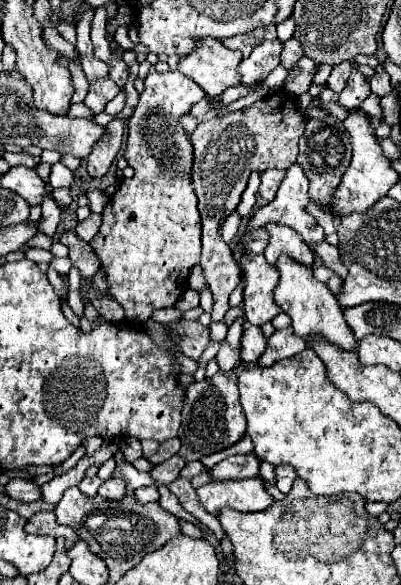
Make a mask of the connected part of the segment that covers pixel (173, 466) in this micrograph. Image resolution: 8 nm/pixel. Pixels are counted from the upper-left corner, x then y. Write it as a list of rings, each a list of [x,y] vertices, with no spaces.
[[[174,455],[172,459],[156,465],[156,467],[150,471],[150,477],[156,481],[156,485],[170,485],[172,481],[176,481],[176,477],[178,477],[180,469],[184,467],[184,463],[186,463],[186,461],[184,461],[182,457]]]

